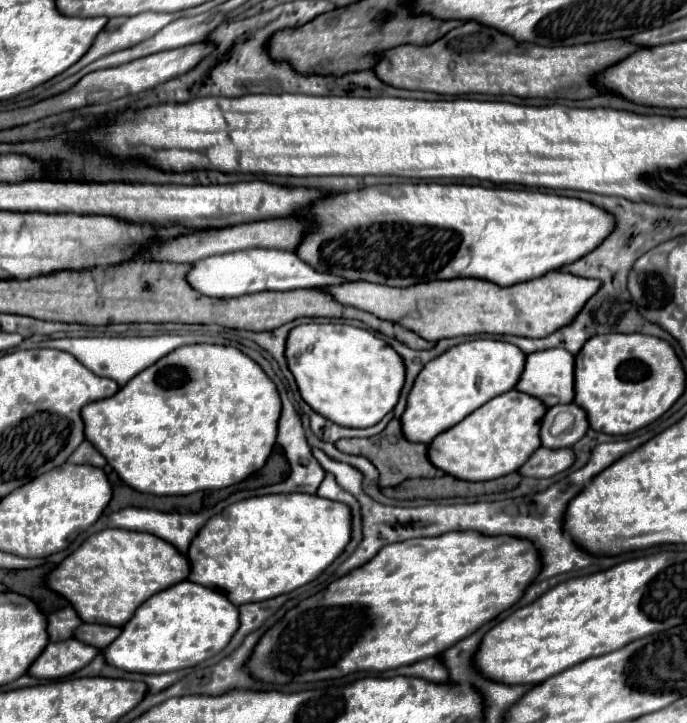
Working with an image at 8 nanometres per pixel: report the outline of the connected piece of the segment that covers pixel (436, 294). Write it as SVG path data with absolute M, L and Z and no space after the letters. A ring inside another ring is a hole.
M552 271L544 277L500 287L486 279L458 277L448 281L428 281L410 287L388 287L376 283L344 283L326 287L336 301L356 309L374 313L380 319L404 323L426 341L440 341L460 335L520 335L520 337L548 337L554 331L570 325L584 309L586 301L602 287L598 279L586 279L564 271Z

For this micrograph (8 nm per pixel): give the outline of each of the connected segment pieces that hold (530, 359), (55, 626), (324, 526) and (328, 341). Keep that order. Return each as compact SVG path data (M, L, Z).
M564 349L538 351L526 357L518 391L538 397L544 405L574 401L574 355Z
M64 607L48 617L50 641L66 641L74 637L74 631L82 625L82 619L72 607Z
M278 493L238 501L214 515L192 541L190 581L222 591L234 605L290 593L324 573L352 537L350 507L308 493Z
M346 323L294 327L286 341L286 359L302 399L342 427L364 429L382 421L398 403L406 377L404 359L384 339Z

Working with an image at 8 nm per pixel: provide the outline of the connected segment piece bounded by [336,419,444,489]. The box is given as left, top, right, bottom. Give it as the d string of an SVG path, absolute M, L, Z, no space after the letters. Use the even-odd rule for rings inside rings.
M398 419L394 423L390 423L388 429L384 429L380 435L374 435L370 439L342 439L336 443L336 447L342 453L356 453L356 455L368 457L376 465L376 469L380 471L380 487L382 489L396 487L402 481L414 479L414 477L440 477L440 475L444 475L438 467L434 467L430 463L426 443L412 443L402 435ZM414 471L430 471L430 473L414 473Z

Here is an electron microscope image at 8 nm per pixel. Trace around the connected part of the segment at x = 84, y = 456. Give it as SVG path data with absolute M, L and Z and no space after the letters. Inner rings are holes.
M84 441L70 457L68 463L80 463L80 465L94 465L94 467L104 467L106 459L92 447L92 443Z

